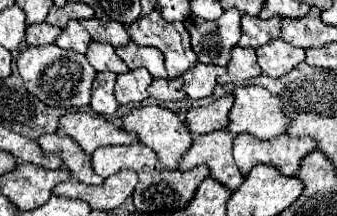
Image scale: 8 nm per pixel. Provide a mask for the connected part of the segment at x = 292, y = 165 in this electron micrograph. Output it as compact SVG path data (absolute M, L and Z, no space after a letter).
M243 132L235 136L233 158L243 174L249 174L249 170L257 164L271 164L283 174L297 176L301 160L315 148L317 142L313 138L293 138L283 134L271 140L259 140Z

